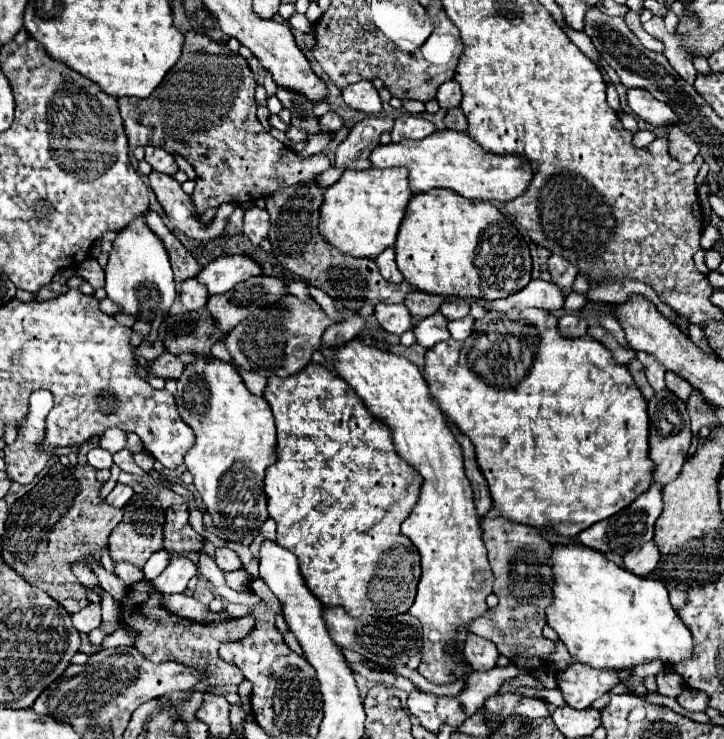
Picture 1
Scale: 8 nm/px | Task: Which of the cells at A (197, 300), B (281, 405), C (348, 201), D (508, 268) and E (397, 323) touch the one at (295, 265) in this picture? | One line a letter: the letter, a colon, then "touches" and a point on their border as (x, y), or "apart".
A: apart
B: apart
C: touches (329, 243)
D: touches (409, 283)
E: touches (388, 303)

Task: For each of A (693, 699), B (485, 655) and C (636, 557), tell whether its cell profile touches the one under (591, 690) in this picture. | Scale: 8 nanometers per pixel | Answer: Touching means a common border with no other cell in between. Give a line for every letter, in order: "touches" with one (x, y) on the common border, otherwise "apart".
A: apart
B: apart
C: apart

